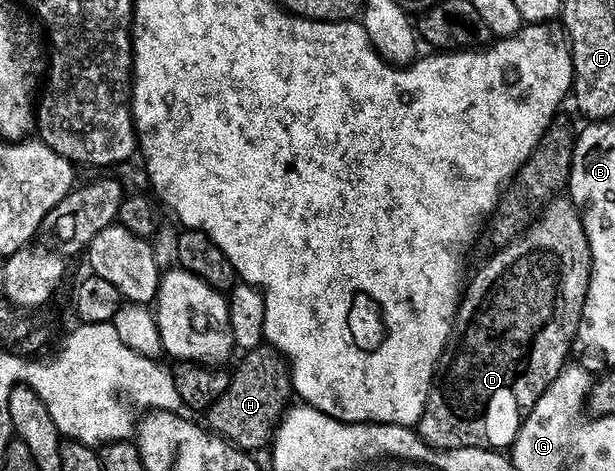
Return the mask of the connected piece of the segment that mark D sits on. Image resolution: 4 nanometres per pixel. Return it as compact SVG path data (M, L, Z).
M557 197L527 224L523 233L507 240L497 255L492 255L484 263L484 268L476 276L467 280L462 291L460 307L456 311L456 322L452 324L452 336L448 345L440 354L440 361L436 364L436 374L432 377L432 388L428 390L428 400L418 424L418 434L431 447L439 447L453 451L459 447L482 447L485 449L508 449L516 440L516 434L530 409L542 397L542 393L558 377L558 373L569 362L568 350L576 343L576 330L582 317L582 305L586 301L588 292L588 278L592 272L592 254L590 245L586 241L586 229L580 220L580 213L575 203L568 197Z

